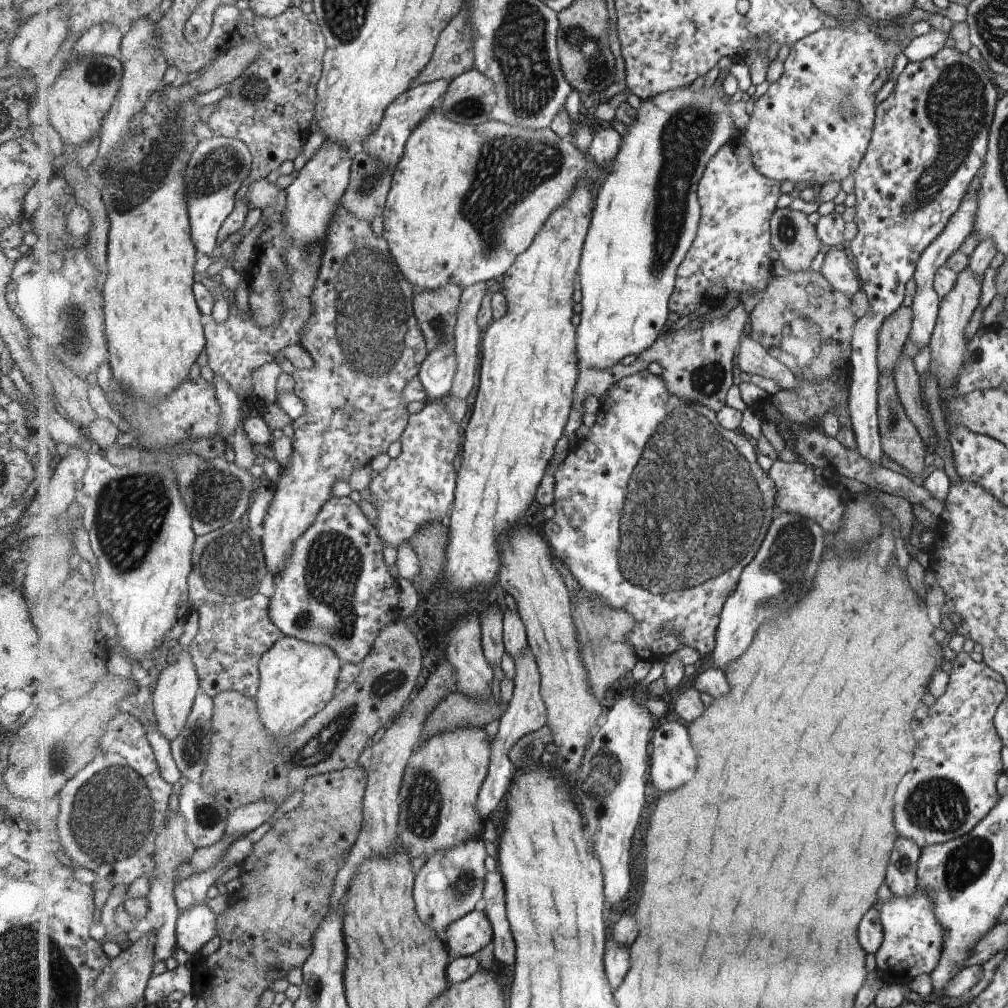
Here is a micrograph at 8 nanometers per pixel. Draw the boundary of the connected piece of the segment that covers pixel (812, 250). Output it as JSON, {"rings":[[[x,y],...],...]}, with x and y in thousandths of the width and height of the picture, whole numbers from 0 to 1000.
{"rings":[[[779,205],[771,207],[765,216],[765,240],[777,264],[785,271],[803,269],[809,254],[819,247],[810,223],[801,218],[801,213]]]}

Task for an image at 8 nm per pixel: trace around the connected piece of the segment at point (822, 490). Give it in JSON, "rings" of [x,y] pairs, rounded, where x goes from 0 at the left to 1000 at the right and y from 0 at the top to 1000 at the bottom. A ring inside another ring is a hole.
{"rings":[[[772,455],[762,468],[772,482],[771,505],[783,510],[793,510],[799,514],[807,514],[813,518],[819,528],[833,530],[839,512],[839,499],[835,497],[834,488],[824,482],[813,480],[809,472],[810,464],[797,456],[779,458]]]}

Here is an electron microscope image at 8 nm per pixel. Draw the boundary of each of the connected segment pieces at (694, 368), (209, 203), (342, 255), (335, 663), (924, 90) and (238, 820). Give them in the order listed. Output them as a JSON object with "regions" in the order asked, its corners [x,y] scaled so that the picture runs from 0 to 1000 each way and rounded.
{"regions":[[[[731,300],[720,313],[701,317],[695,327],[686,327],[679,324],[671,328],[663,327],[653,335],[648,345],[639,351],[632,353],[628,361],[612,360],[602,367],[588,367],[582,365],[574,369],[574,379],[570,384],[569,403],[580,411],[580,397],[584,393],[598,393],[605,383],[614,379],[616,375],[626,373],[630,369],[642,367],[646,359],[652,359],[657,363],[657,373],[662,379],[662,385],[666,391],[674,393],[677,397],[691,399],[703,406],[713,409],[719,402],[722,389],[725,384],[731,381],[728,356],[732,353],[736,331],[742,327],[744,312]]],[[[211,133],[209,137],[199,138],[197,145],[193,146],[191,155],[188,163],[185,164],[186,204],[188,210],[190,236],[197,254],[209,254],[213,250],[213,246],[217,245],[217,230],[220,227],[221,221],[234,207],[234,192],[239,185],[241,185],[241,180],[246,178],[251,159],[248,146],[239,138],[231,136]]],[[[336,202],[321,249],[319,267],[309,296],[313,312],[301,325],[298,340],[311,354],[313,363],[291,371],[295,379],[292,389],[303,399],[305,409],[291,419],[291,450],[287,460],[279,465],[273,494],[256,528],[265,549],[266,561],[273,571],[275,566],[285,562],[285,552],[293,538],[309,524],[318,505],[331,492],[332,481],[346,478],[350,470],[366,461],[370,454],[384,450],[388,440],[399,438],[408,411],[404,409],[404,399],[400,399],[398,393],[404,379],[417,375],[419,361],[427,350],[424,332],[420,331],[420,323],[412,312],[414,287],[400,276],[384,236],[370,230],[368,220],[354,216]]],[[[283,630],[279,632],[259,653],[258,680],[253,691],[257,696],[257,706],[261,708],[261,718],[270,724],[271,730],[279,737],[288,737],[291,728],[303,720],[314,707],[318,707],[328,698],[334,689],[336,669],[339,668],[340,657],[336,649],[322,639],[303,637],[298,633]]],[[[936,47],[924,58],[901,62],[887,79],[886,91],[871,103],[870,117],[859,156],[847,175],[849,222],[851,231],[841,241],[848,255],[852,278],[862,298],[863,309],[848,322],[845,347],[845,377],[843,382],[844,419],[850,433],[850,450],[866,460],[876,454],[875,432],[872,417],[873,369],[871,360],[872,327],[876,318],[892,306],[896,298],[898,280],[907,274],[908,260],[923,240],[938,226],[958,194],[959,185],[969,173],[977,153],[979,133],[982,133],[983,115],[989,99],[989,89],[974,64],[945,48]]],[[[261,794],[261,796],[254,796],[247,800],[237,801],[237,804],[229,805],[220,834],[228,834],[231,837],[251,825],[253,821],[263,817],[275,806],[275,801],[273,795]]]]}

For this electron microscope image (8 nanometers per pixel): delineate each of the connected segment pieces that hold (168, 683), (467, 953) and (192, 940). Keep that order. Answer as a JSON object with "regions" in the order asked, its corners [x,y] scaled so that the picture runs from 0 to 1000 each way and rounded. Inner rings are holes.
{"regions":[[[[189,608],[186,618],[183,618],[183,621],[184,627],[178,633],[180,647],[178,647],[178,651],[176,651],[176,657],[170,659],[170,661],[163,661],[163,664],[160,665],[157,678],[155,679],[151,690],[153,710],[156,714],[158,726],[160,726],[168,736],[172,736],[172,734],[182,726],[186,714],[188,714],[188,708],[189,708],[194,690],[199,686],[197,668],[196,665],[193,665],[193,658],[189,655],[188,645],[188,639],[189,639],[189,635],[192,634],[192,631],[196,627],[197,608]]],[[[477,900],[451,914],[443,922],[444,942],[449,950],[466,949],[490,933],[490,919]]],[[[203,894],[189,899],[177,909],[175,917],[177,938],[188,947],[197,944],[215,927],[218,927],[216,908]]]]}

